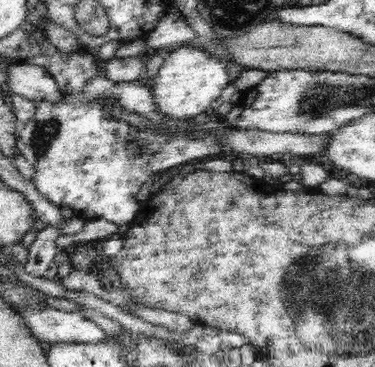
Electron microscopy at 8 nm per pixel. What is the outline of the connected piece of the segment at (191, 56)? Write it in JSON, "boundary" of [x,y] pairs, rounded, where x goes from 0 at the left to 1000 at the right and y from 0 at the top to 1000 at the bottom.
{"boundary":[[[475,125],[451,139],[437,174],[427,183],[403,234],[403,275],[435,319],[496,330],[531,319],[565,286],[565,275],[587,267],[587,253],[613,226],[605,177],[595,161],[555,150],[549,136],[523,125]]]}

